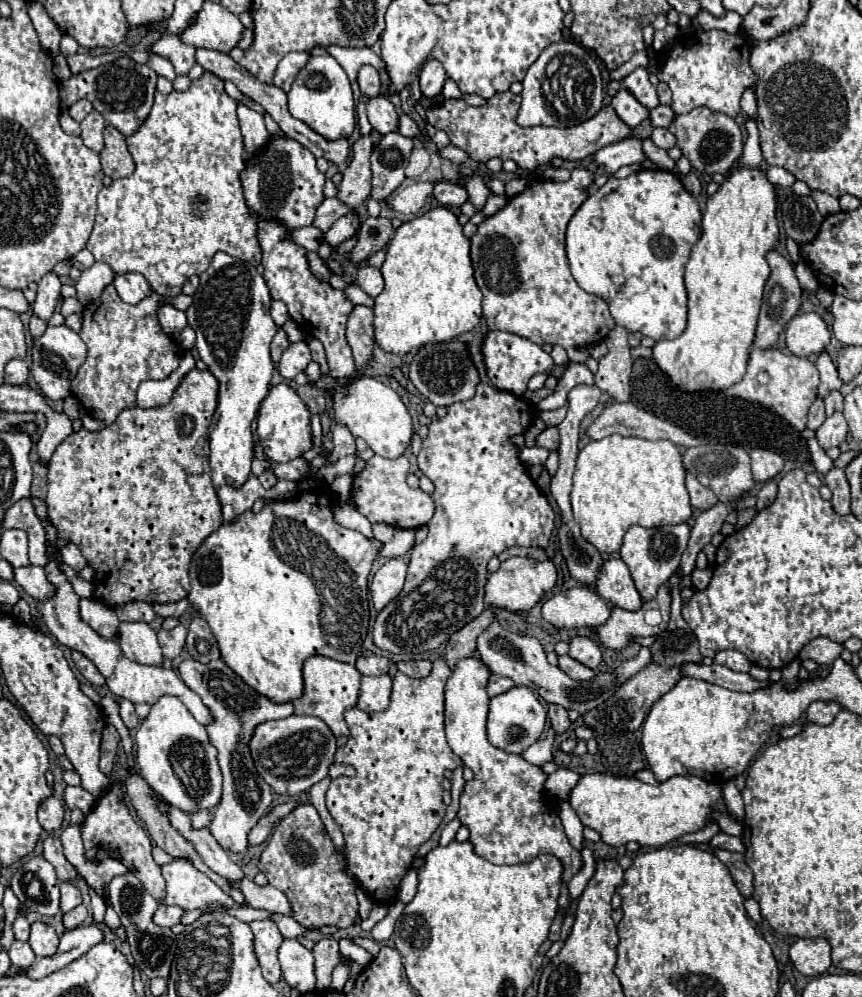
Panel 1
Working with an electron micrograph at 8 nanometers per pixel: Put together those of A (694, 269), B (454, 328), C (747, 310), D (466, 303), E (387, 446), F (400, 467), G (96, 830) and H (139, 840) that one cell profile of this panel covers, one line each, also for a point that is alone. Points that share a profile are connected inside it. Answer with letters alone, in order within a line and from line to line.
A C
B D
E
F
G H

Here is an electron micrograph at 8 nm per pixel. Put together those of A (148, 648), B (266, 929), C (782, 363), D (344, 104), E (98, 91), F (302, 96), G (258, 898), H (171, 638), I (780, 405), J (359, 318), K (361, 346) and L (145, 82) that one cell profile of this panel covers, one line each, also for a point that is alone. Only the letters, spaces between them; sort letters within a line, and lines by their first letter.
A
B
C I
D F
E L
G
H
J K

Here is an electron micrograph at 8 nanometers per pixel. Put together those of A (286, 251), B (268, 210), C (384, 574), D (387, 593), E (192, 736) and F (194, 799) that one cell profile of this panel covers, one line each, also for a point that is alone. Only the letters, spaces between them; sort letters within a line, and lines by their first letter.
A
B
C D
E F

